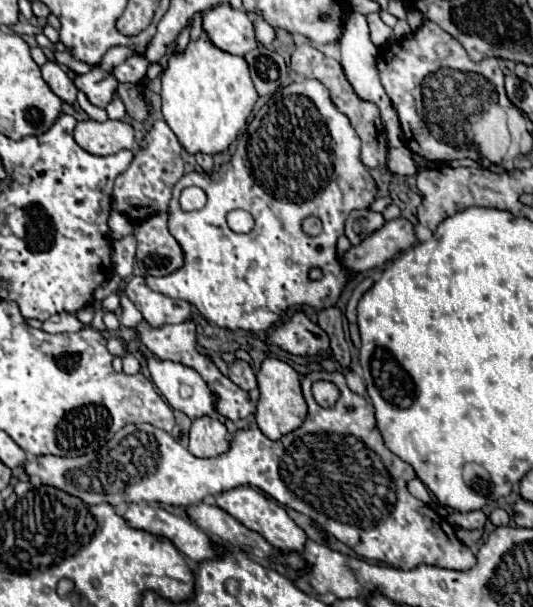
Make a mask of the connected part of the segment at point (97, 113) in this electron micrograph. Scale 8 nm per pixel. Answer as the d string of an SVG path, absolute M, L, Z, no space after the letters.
M77 94L77 102L79 102L79 106L89 114L89 118L93 118L93 120L97 120L97 122L105 122L109 116L107 116L107 112L103 110L103 108L99 108L99 106L93 106L87 98L85 98L85 94Z

